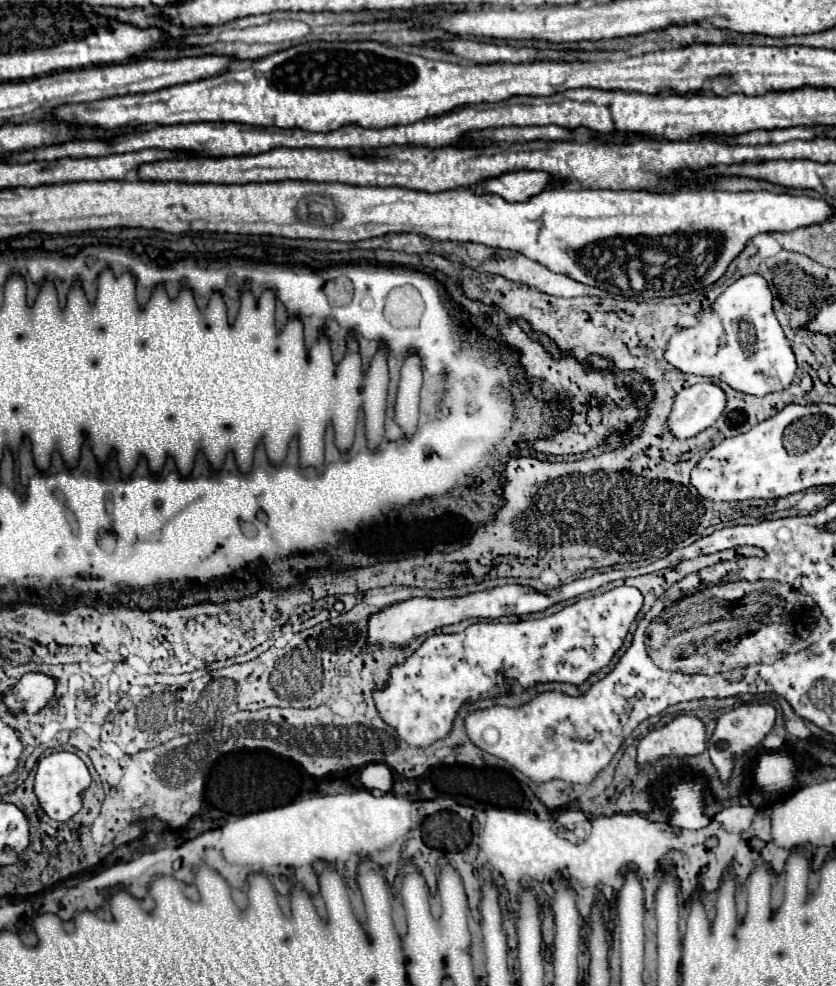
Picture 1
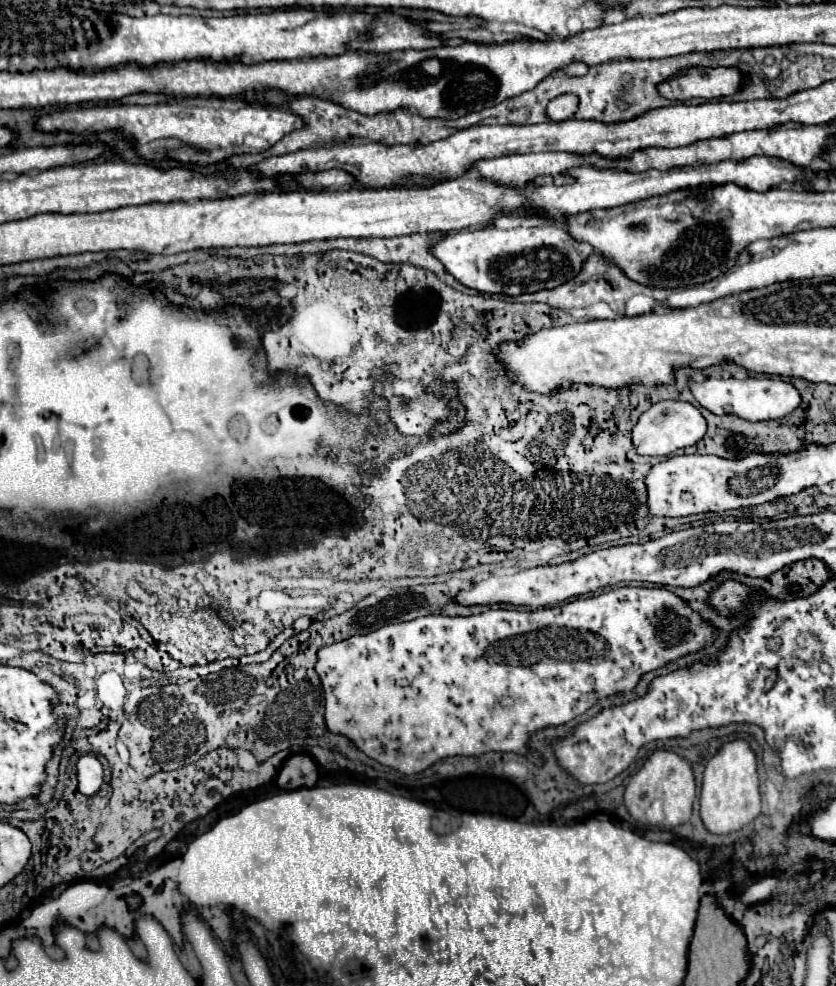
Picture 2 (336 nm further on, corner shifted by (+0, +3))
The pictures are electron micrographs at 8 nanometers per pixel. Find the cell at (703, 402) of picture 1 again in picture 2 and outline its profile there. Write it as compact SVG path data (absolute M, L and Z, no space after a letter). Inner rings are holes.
M659 401L651 405L641 415L639 423L633 427L633 447L639 455L645 455L645 457L665 457L677 449L695 445L697 441L703 439L705 431L707 431L707 423L699 413L699 409L695 409L691 403Z

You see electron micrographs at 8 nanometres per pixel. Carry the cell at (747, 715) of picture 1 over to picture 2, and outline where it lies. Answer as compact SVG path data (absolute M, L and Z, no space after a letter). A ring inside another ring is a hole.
M745 741L725 743L721 751L707 763L699 803L701 803L699 809L701 821L705 829L713 835L729 835L733 831L739 831L761 813L757 761L755 753Z

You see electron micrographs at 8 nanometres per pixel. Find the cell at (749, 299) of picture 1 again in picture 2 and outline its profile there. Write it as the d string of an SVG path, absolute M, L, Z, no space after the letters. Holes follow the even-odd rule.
M709 377L703 383L691 383L691 393L707 411L715 415L737 415L745 421L769 421L783 419L791 411L795 411L801 403L799 391L781 379L755 379L749 377L745 381L737 379L717 379Z

